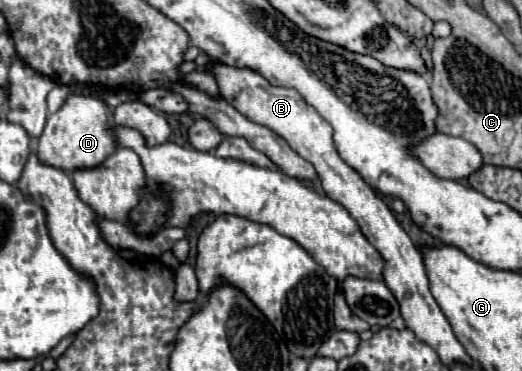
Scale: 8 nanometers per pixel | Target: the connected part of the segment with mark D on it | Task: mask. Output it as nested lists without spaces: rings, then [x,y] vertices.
[[[71,94],[67,102],[47,118],[45,130],[37,138],[35,154],[41,164],[59,170],[83,170],[101,166],[115,150],[115,136],[109,116],[109,106],[93,96]]]

